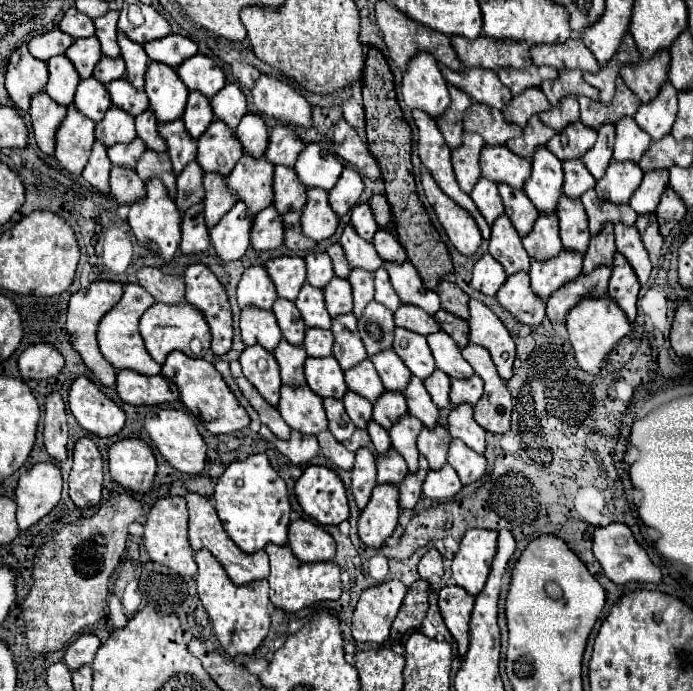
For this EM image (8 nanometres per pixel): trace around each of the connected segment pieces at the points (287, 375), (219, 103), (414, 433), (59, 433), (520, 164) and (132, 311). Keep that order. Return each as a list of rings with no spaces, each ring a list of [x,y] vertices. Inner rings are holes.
[[[282,338],[278,348],[274,350],[274,358],[280,364],[280,374],[282,374],[282,384],[284,386],[304,386],[304,360],[306,360],[306,350],[304,348],[294,348],[292,344],[286,344]]]
[[[226,84],[222,92],[218,92],[218,96],[210,100],[210,106],[214,110],[214,116],[222,120],[226,126],[230,126],[232,130],[240,124],[242,116],[248,112],[246,98],[238,84]]]
[[[404,416],[398,424],[394,424],[394,428],[390,428],[390,440],[392,440],[392,448],[406,460],[410,474],[418,472],[418,434],[422,430],[422,422],[414,420],[414,416]]]
[[[52,392],[44,404],[44,448],[54,462],[64,462],[68,458],[68,422],[62,396]]]
[[[484,146],[480,168],[482,176],[496,184],[524,188],[524,182],[530,178],[532,162],[522,156],[514,156],[506,146]]]
[[[126,284],[124,296],[120,302],[100,320],[98,326],[98,346],[102,356],[116,368],[116,370],[134,370],[144,376],[156,376],[160,374],[160,364],[156,364],[150,354],[144,348],[144,340],[138,332],[138,320],[140,316],[154,304],[154,298],[144,292],[140,284]]]

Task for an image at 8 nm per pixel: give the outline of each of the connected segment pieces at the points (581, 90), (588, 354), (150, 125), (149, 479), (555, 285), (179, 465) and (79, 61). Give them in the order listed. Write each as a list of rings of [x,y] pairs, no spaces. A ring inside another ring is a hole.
[[[560,72],[558,80],[554,84],[544,84],[542,86],[542,92],[546,94],[546,98],[550,100],[552,106],[558,106],[562,98],[566,96],[586,96],[590,100],[598,100],[600,98],[600,92],[586,84],[584,78],[582,78],[582,72]]]
[[[608,296],[586,298],[580,304],[576,304],[570,310],[570,314],[566,316],[566,328],[570,334],[570,344],[572,344],[574,354],[576,354],[576,362],[588,374],[600,374],[606,358],[632,332],[632,326],[626,320],[624,312]]]
[[[150,108],[136,118],[136,132],[138,132],[138,138],[146,144],[146,148],[154,150],[154,152],[166,152],[166,144],[158,136],[156,126],[158,126],[158,122],[154,120],[154,114],[150,112]]]
[[[136,438],[118,440],[108,450],[110,476],[122,488],[150,494],[156,478],[156,458],[148,444]]]
[[[562,252],[562,256],[558,256],[558,260],[544,260],[544,262],[532,260],[532,266],[530,266],[530,288],[540,300],[546,302],[552,292],[556,292],[564,284],[576,280],[580,274],[582,274],[582,256],[574,256],[574,252]]]
[[[158,410],[154,418],[146,416],[144,428],[150,436],[150,440],[156,444],[158,452],[164,456],[164,460],[184,474],[198,474],[204,470],[206,464],[206,444],[202,436],[196,430],[196,424],[184,410]]]
[[[90,36],[90,38],[74,40],[72,46],[66,50],[66,56],[74,64],[74,68],[78,70],[78,74],[80,74],[82,80],[90,78],[92,70],[94,70],[94,64],[102,58],[98,38]]]

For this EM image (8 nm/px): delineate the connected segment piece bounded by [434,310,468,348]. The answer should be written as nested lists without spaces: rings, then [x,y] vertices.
[[[438,310],[438,312],[434,314],[434,318],[436,318],[436,322],[440,324],[440,328],[442,328],[444,332],[448,332],[448,334],[456,340],[456,344],[458,344],[460,348],[464,348],[464,346],[468,344],[468,322],[466,322],[466,320],[458,318],[458,316],[454,316],[454,314],[446,312],[446,310]]]

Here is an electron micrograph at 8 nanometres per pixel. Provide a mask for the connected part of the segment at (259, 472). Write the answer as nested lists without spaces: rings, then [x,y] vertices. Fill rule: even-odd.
[[[254,454],[244,460],[232,462],[220,476],[214,490],[214,506],[222,520],[224,530],[236,542],[236,546],[254,554],[266,544],[286,544],[288,522],[290,522],[290,500],[284,480],[274,472],[266,454]]]

